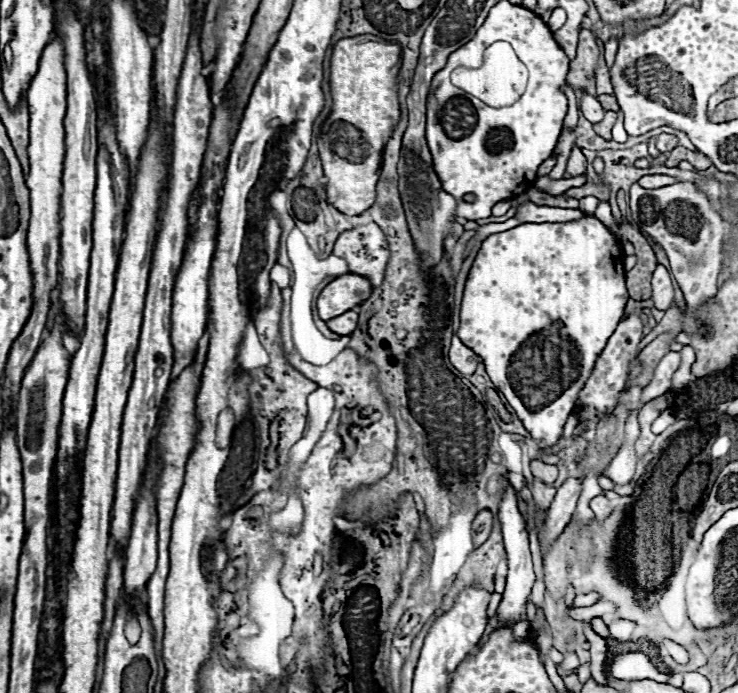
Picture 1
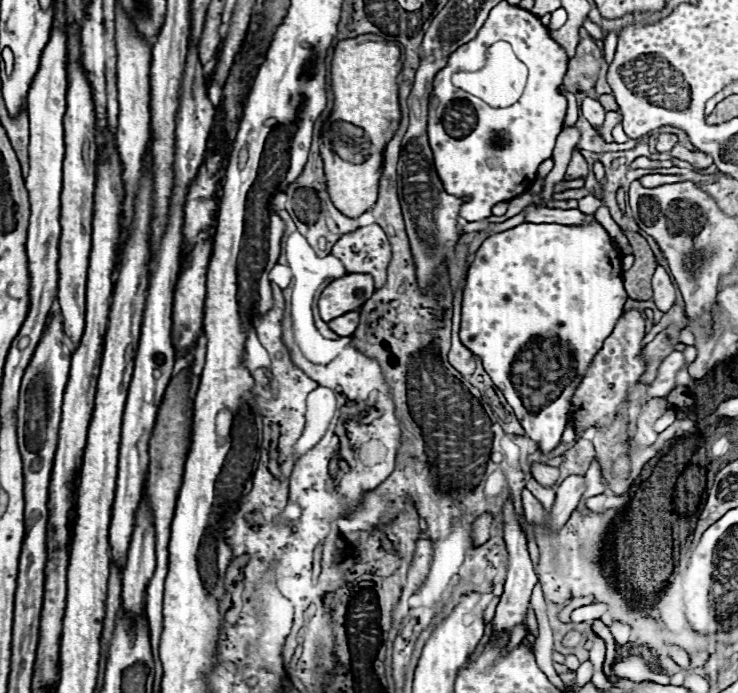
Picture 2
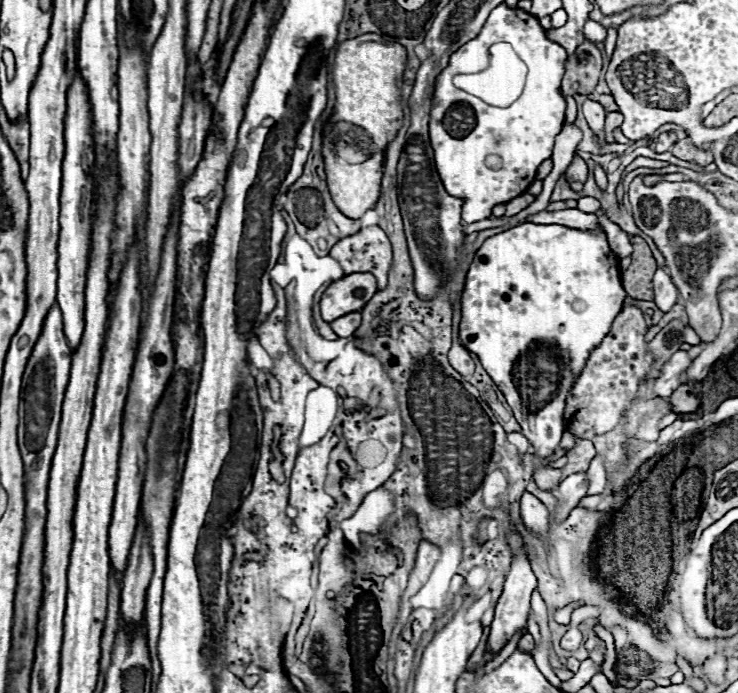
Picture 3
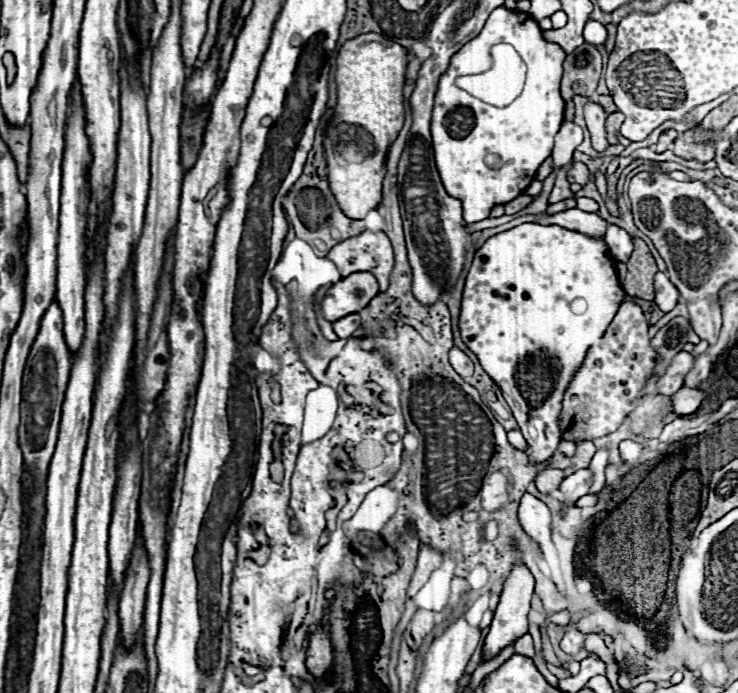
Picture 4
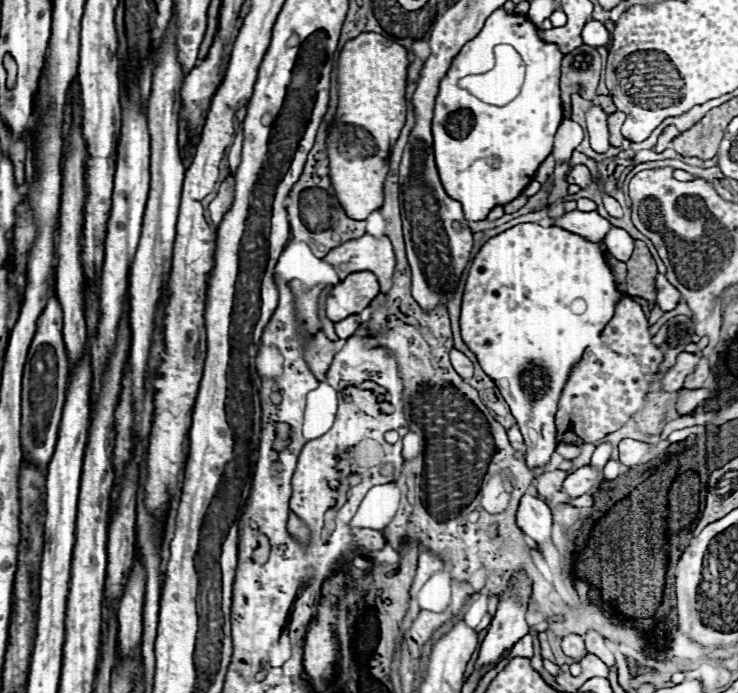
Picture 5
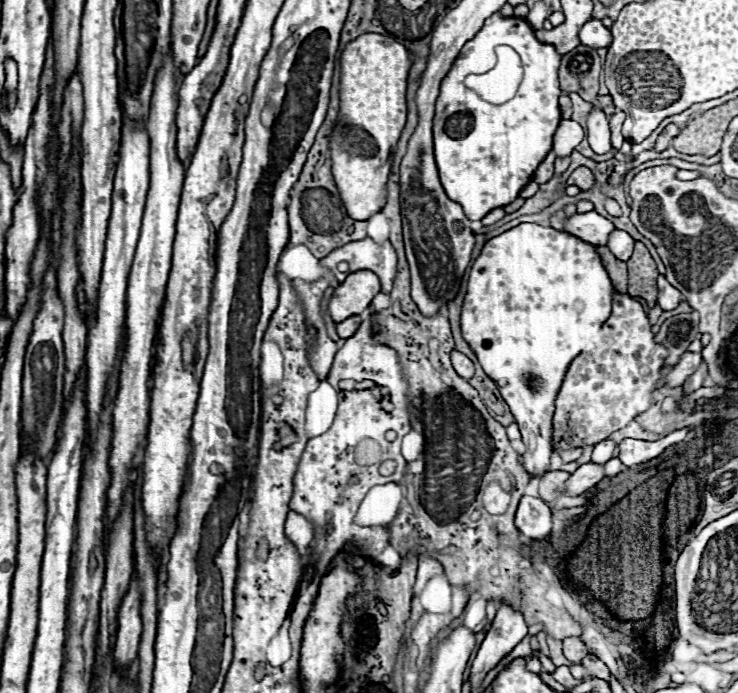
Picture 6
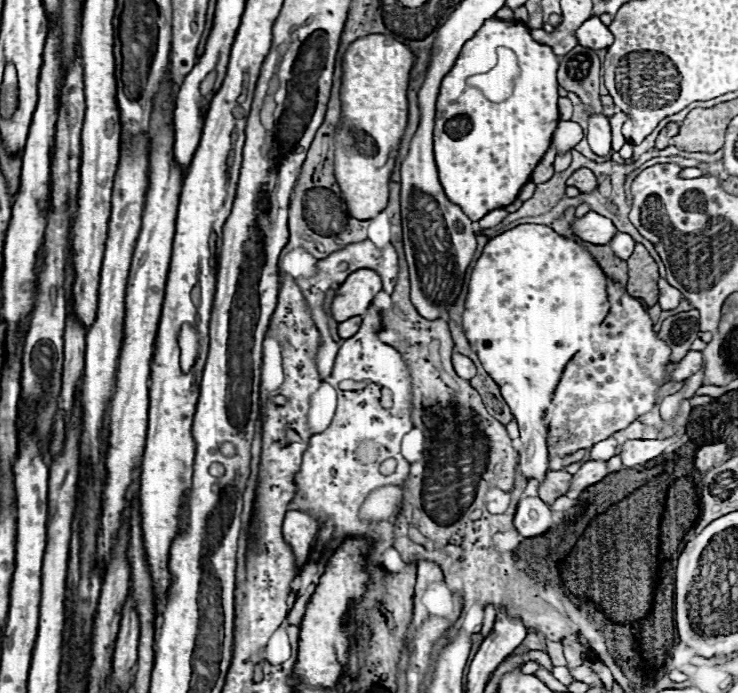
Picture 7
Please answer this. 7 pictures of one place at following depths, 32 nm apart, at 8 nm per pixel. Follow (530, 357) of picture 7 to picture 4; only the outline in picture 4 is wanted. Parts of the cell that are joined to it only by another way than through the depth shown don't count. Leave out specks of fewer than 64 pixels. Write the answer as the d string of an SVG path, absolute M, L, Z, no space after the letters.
M526 222L520 226L514 226L506 232L500 232L492 238L488 238L484 242L484 246L476 252L472 266L468 270L466 276L466 286L464 286L464 294L462 294L462 312L460 312L460 338L462 342L478 356L482 368L486 370L486 374L496 382L496 386L502 390L508 406L512 408L514 418L518 420L518 426L528 442L530 448L530 462L544 462L548 460L560 442L560 412L562 412L562 400L564 400L564 392L570 386L570 380L574 376L574 372L578 372L578 368L582 366L582 360L586 358L588 348L600 340L606 334L606 328L610 326L610 320L616 316L622 300L624 300L626 292L622 290L620 282L618 282L618 274L616 274L616 266L614 266L614 256L608 252L608 246L604 242L602 236L594 238L594 236L586 236L562 226L542 226L542 224L534 224L534 222Z

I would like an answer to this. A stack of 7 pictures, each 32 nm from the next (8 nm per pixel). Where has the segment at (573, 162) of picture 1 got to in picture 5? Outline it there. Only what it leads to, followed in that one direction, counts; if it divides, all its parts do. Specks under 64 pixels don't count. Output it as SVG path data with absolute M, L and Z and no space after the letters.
M576 164L570 172L568 172L568 182L570 184L578 184L580 188L586 188L592 182L590 170L584 164Z

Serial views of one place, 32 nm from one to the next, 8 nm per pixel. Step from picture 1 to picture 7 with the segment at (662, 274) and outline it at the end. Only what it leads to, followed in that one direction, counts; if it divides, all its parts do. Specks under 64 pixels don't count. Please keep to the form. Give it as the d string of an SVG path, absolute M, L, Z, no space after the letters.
M664 278L658 280L658 288L660 288L660 298L658 298L660 308L662 310L674 310L680 304L682 294L676 288L672 288Z

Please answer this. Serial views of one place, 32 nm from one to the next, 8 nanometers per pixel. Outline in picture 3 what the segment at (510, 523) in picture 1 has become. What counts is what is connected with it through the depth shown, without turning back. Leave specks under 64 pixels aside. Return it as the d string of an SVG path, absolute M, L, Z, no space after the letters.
M516 530L508 532L508 546L512 550L512 564L510 564L510 570L508 570L508 576L506 576L506 582L504 582L504 592L502 592L498 604L496 604L496 614L494 614L492 626L490 626L488 648L492 652L498 652L512 638L512 634L516 630L526 632L526 618L528 618L528 612L530 612L530 594L538 584L538 580L536 580L536 576L534 576L534 572L530 568L530 562L526 558L524 540Z

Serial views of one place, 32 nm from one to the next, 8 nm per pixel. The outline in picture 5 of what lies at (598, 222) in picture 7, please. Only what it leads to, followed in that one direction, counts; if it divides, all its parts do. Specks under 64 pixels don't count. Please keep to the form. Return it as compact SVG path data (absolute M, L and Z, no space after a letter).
M572 210L572 212L558 216L556 224L568 232L576 232L576 234L592 240L592 242L602 242L606 232L612 226L598 212L580 212L580 210Z

